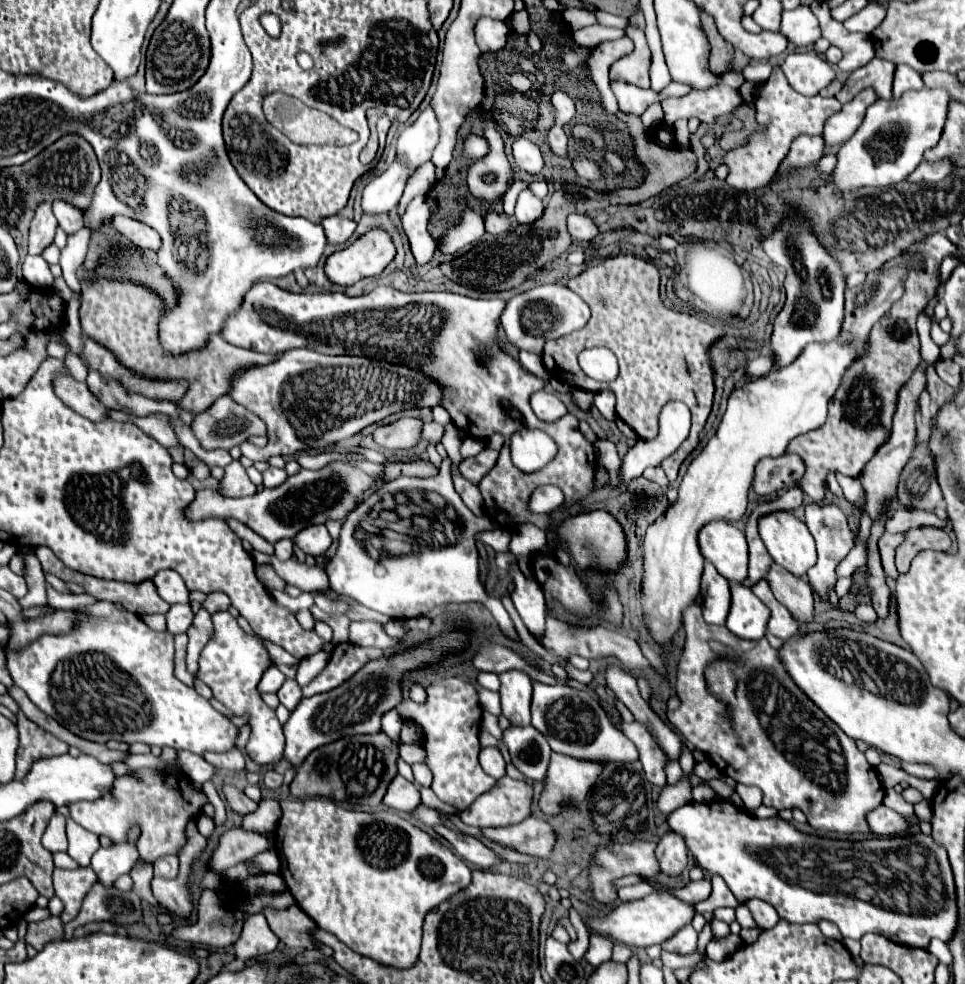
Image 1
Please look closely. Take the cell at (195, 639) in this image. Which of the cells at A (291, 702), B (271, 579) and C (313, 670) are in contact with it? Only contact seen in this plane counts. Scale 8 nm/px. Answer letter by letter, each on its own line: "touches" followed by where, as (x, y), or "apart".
A: apart
B: apart
C: apart

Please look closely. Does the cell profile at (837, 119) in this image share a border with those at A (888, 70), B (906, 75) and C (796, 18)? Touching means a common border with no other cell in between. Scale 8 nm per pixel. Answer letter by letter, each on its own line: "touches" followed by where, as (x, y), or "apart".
A: touches (861, 91)
B: apart
C: apart

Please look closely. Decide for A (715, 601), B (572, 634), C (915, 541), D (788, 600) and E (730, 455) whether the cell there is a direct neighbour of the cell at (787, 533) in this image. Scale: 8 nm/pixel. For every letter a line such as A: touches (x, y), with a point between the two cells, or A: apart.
A: apart
B: apart
C: apart
D: touches (788, 570)
E: apart

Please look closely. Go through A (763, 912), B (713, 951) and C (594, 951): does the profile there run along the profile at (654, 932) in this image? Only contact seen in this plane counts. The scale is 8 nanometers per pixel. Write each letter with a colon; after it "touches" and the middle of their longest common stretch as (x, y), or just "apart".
A: apart
B: apart
C: touches (604, 935)

